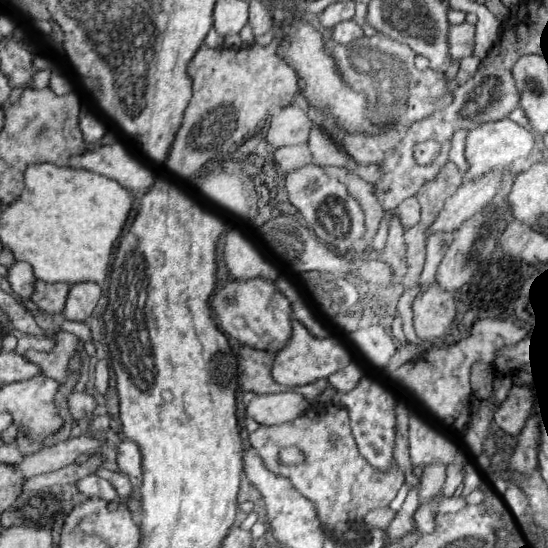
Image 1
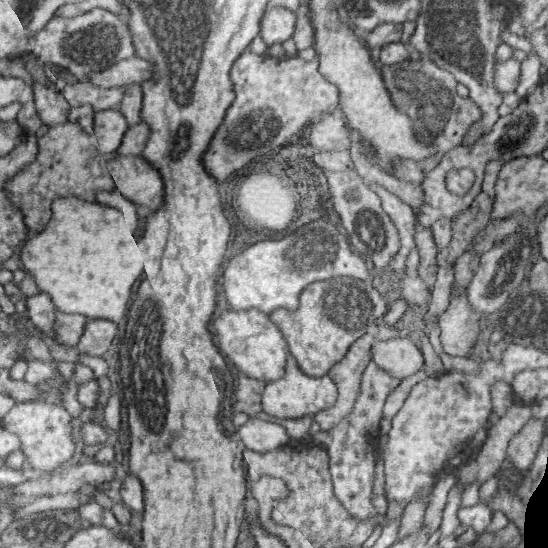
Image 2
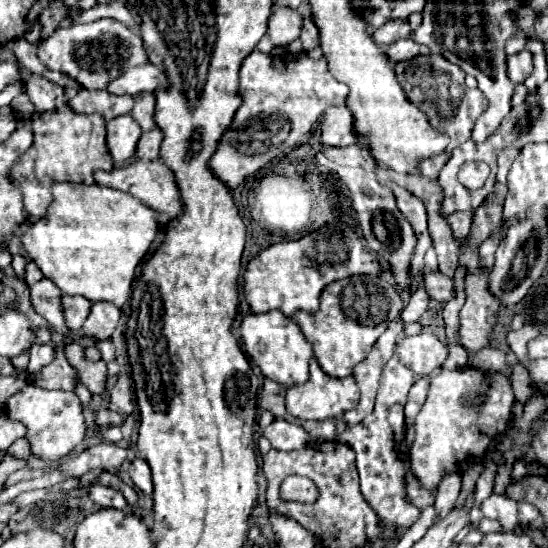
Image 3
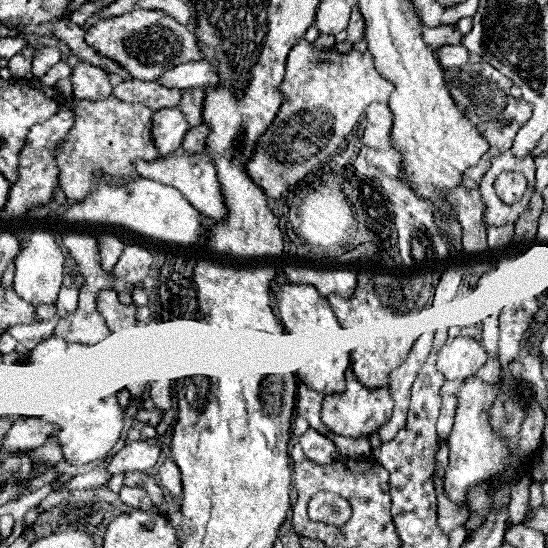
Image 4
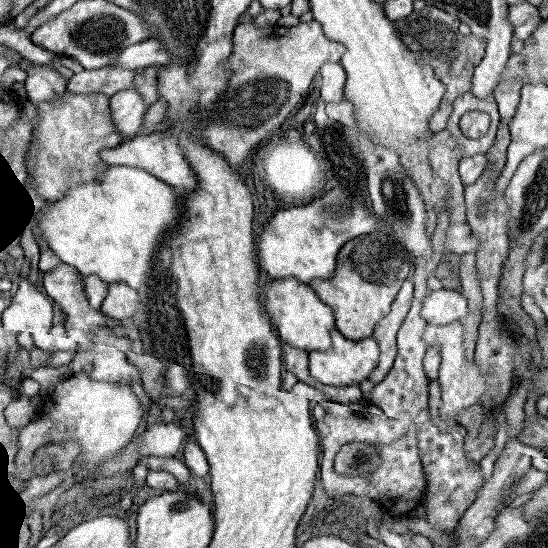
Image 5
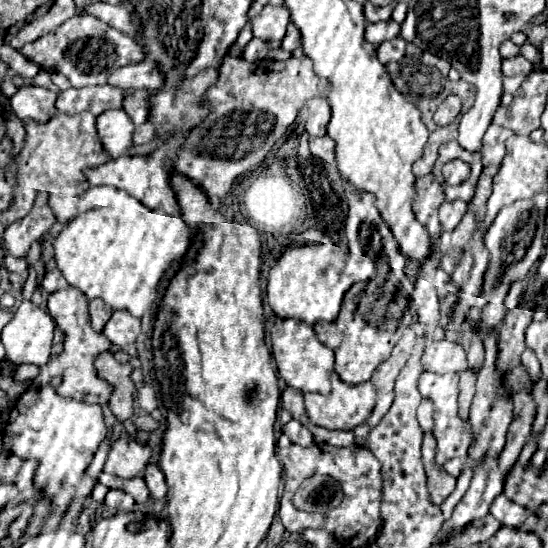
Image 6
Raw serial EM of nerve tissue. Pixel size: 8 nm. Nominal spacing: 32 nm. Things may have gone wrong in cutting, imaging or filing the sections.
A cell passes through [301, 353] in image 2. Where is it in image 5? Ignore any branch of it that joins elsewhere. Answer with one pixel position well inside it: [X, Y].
[369, 271]

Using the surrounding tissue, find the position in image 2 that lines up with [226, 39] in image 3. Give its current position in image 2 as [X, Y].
[219, 36]

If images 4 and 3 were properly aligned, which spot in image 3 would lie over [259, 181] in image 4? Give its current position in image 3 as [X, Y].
[217, 176]

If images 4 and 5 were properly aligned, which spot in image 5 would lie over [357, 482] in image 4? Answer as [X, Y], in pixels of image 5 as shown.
[380, 430]

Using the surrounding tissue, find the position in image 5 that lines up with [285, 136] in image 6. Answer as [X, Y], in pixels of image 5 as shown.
[301, 102]

